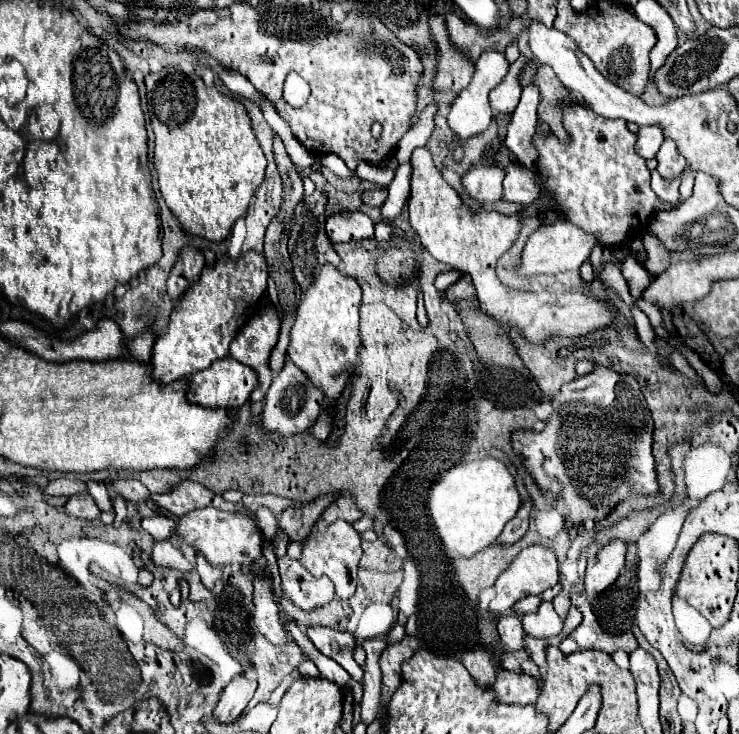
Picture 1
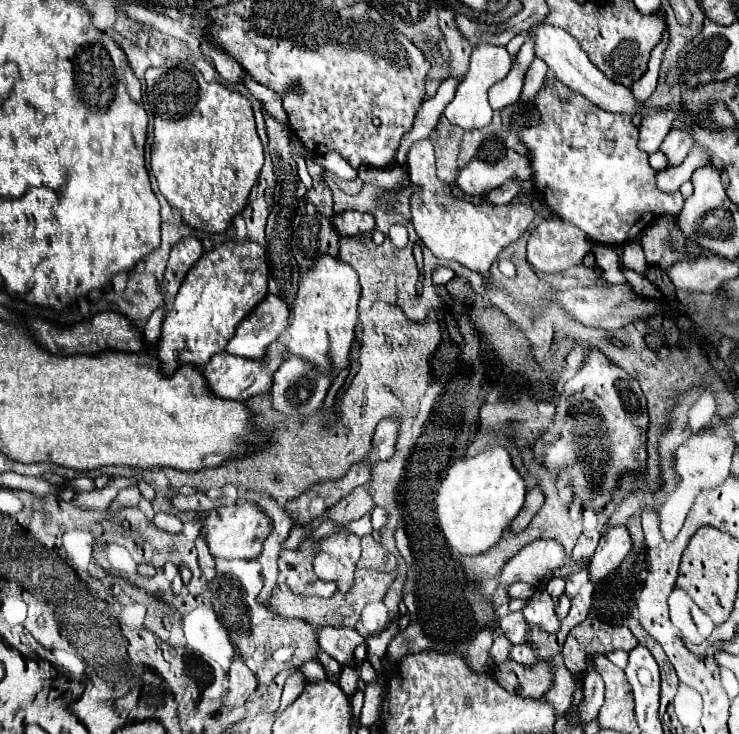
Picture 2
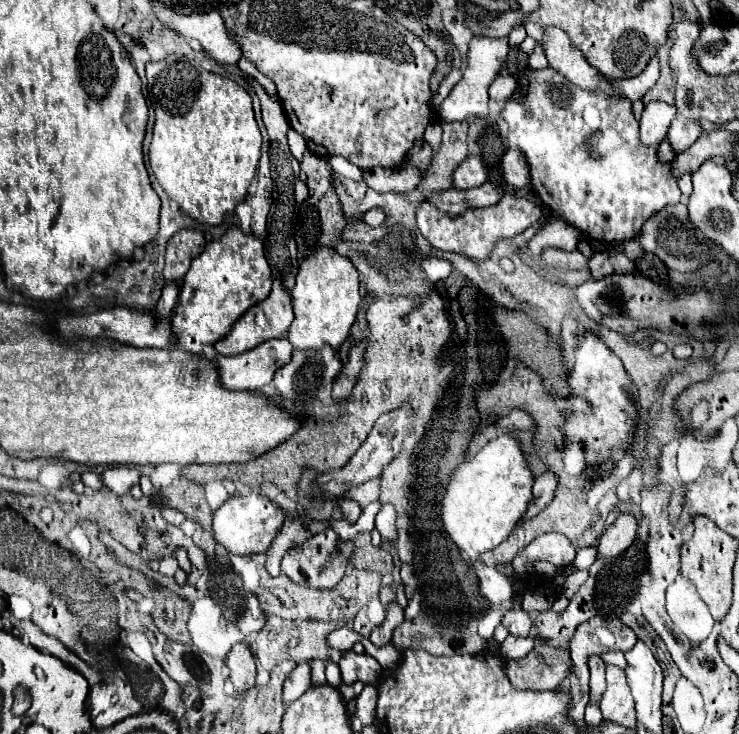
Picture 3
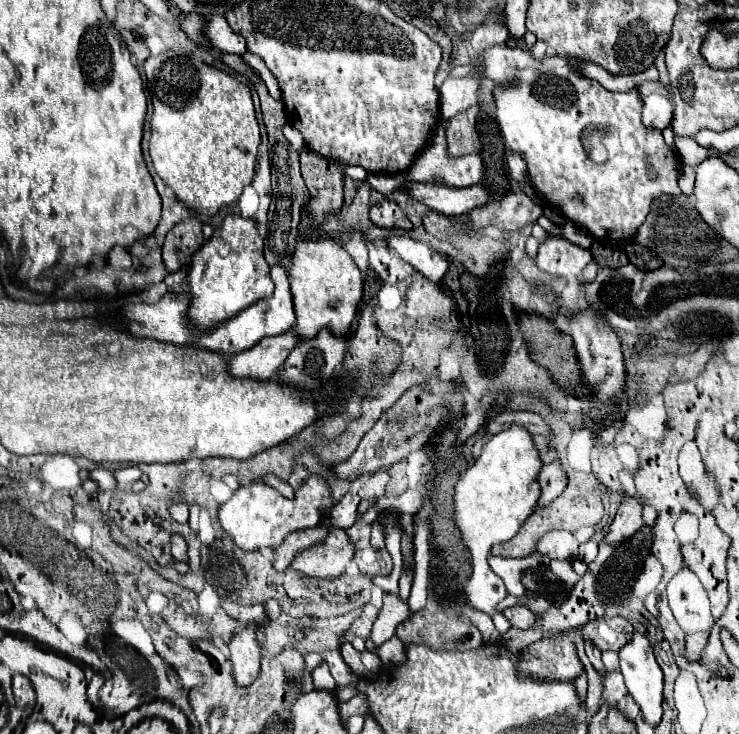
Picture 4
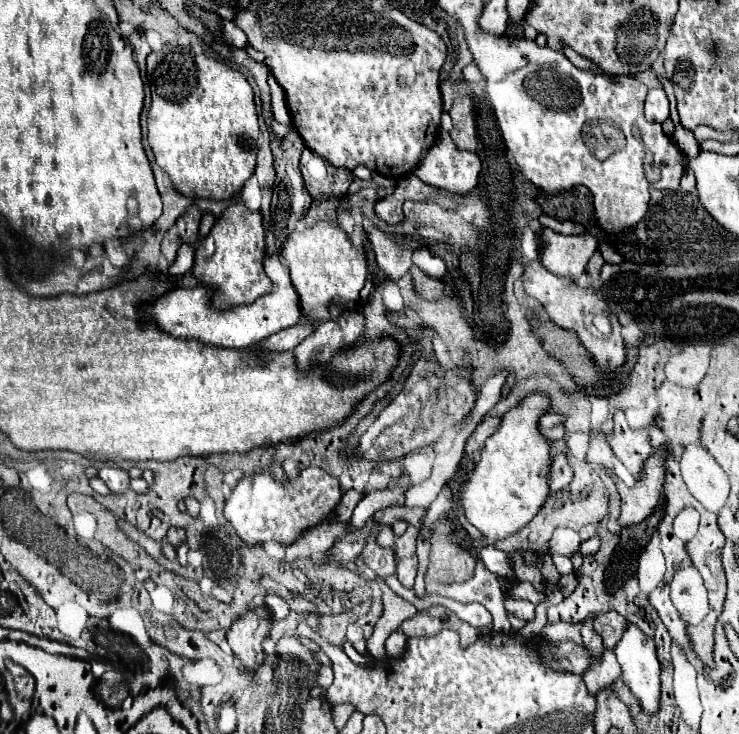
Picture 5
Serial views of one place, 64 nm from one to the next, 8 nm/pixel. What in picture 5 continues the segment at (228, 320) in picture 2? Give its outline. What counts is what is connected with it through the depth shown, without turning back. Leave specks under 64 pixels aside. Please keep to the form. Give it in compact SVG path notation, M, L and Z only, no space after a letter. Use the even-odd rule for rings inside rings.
M242 202L230 204L216 220L210 234L198 240L194 276L216 290L216 308L232 308L236 304L250 304L256 296L264 296L270 280L264 276L264 220L262 212L248 210Z

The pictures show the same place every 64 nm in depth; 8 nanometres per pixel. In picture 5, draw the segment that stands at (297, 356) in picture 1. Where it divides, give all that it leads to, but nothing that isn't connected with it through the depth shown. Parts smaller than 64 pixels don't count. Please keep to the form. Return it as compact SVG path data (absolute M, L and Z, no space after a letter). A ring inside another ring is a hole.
M320 220L316 222L316 226L302 232L294 230L282 242L280 252L290 266L292 284L300 296L304 318L316 322L334 320L358 300L368 272L366 252L356 248L342 228L330 226L328 220Z

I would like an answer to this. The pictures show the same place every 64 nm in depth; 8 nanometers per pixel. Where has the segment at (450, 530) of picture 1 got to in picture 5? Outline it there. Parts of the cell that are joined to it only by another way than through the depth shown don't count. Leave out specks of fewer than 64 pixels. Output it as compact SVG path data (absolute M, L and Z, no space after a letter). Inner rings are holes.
M532 392L520 400L516 408L502 414L496 432L482 448L482 460L462 490L460 504L464 506L468 522L482 530L490 544L524 528L548 498L552 448L550 440L540 432L538 422L550 410L550 402L548 394ZM474 542L476 546L476 570L474 576L464 582L462 586L438 586L438 594L454 598L458 602L480 602L488 608L488 612L494 618L494 630L510 632L510 622L506 618L504 610L504 594L500 588L500 578L492 574L480 560L478 550L480 542Z

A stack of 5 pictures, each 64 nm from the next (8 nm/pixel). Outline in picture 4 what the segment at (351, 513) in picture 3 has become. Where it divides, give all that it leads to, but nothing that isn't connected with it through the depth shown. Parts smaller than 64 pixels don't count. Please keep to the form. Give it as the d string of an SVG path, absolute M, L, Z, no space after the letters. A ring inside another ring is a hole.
M346 494L334 508L332 514L324 520L324 524L332 526L332 528L350 528L356 522L356 508L360 504L360 496L358 494Z

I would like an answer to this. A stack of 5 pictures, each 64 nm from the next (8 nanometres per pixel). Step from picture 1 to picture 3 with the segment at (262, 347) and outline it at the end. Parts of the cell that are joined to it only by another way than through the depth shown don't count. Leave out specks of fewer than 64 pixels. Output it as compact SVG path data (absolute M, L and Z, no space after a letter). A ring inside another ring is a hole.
M274 280L274 290L270 292L270 296L262 302L258 302L256 306L252 306L250 310L246 310L230 328L230 332L220 338L218 342L212 344L212 348L224 356L236 356L242 352L248 352L252 348L256 348L256 344L262 344L264 340L270 338L280 338L284 332L288 332L290 324L294 320L294 312L292 312L292 304L290 304L290 292L286 290L286 286L280 280Z

